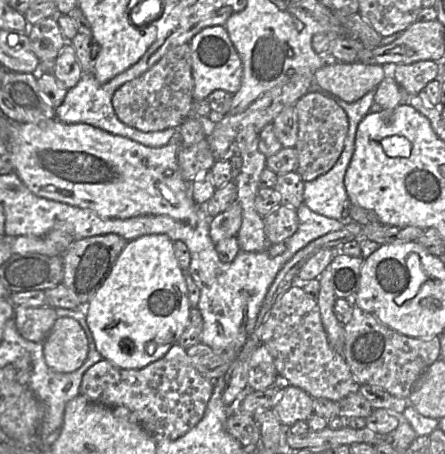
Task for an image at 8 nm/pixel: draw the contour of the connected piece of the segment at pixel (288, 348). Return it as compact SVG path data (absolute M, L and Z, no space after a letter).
M291 286L276 299L262 326L261 340L273 359L279 386L295 386L312 398L334 402L357 392L361 386L343 356L331 346L317 301L300 286Z

